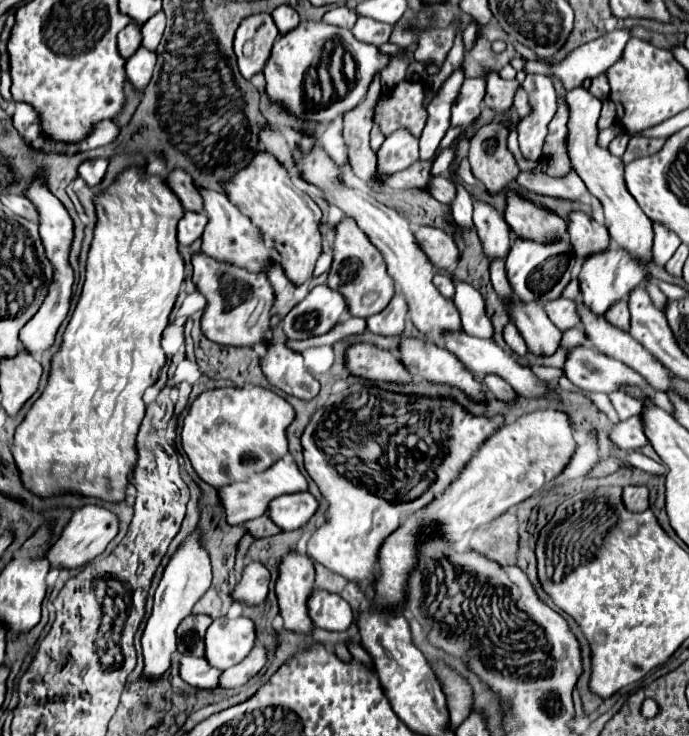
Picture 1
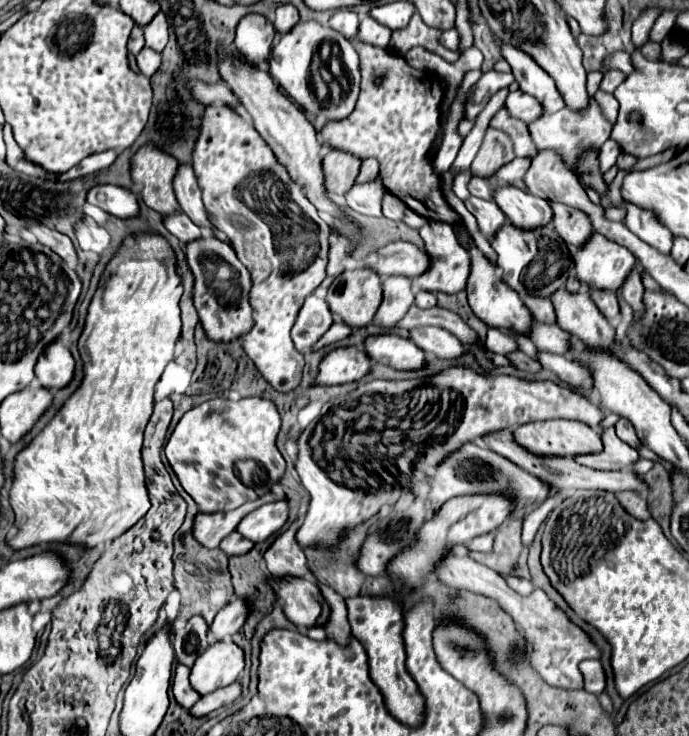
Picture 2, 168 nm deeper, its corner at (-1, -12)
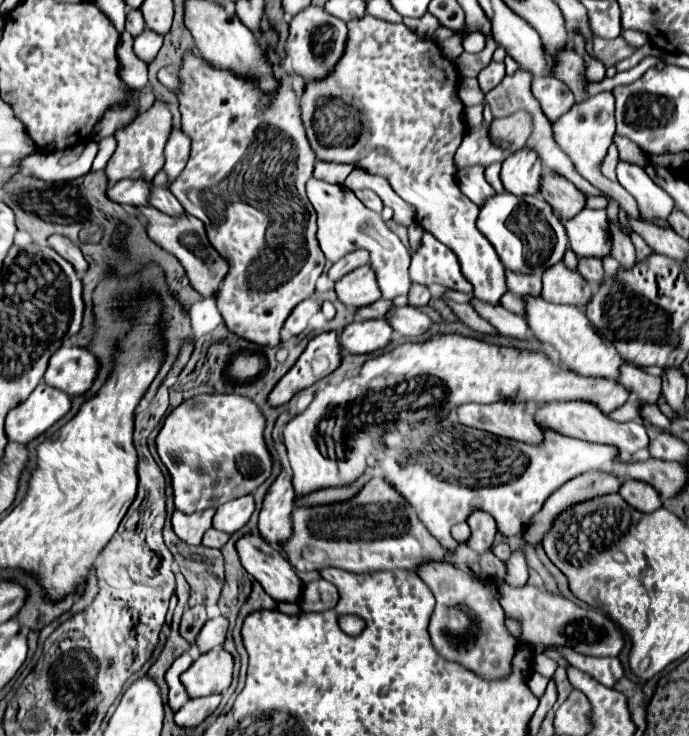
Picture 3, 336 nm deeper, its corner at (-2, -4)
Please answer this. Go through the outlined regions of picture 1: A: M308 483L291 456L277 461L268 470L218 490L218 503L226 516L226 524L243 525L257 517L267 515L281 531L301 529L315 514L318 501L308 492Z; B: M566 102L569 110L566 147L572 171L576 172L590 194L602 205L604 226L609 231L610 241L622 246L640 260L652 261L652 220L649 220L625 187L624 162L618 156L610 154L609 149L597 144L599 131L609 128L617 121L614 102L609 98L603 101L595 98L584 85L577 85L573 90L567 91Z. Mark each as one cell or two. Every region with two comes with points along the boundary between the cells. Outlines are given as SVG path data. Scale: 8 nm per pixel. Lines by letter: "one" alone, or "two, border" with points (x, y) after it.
A: two, border (307, 491), (292, 491), (277, 495), (268, 502), (265, 508), (266, 514)
B: two, border (602, 101), (596, 120), (596, 127), (599, 130)

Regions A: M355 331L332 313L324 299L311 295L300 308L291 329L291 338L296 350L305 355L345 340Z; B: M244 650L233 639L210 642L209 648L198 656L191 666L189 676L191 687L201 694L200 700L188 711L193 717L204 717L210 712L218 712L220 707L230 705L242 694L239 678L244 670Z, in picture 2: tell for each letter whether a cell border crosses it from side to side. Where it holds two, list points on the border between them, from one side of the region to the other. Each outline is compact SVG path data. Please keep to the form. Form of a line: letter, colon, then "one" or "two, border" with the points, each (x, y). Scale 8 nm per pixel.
A: two, border (333, 314), (328, 330), (311, 347), (311, 350)
B: two, border (238, 681), (218, 687), (201, 696)

